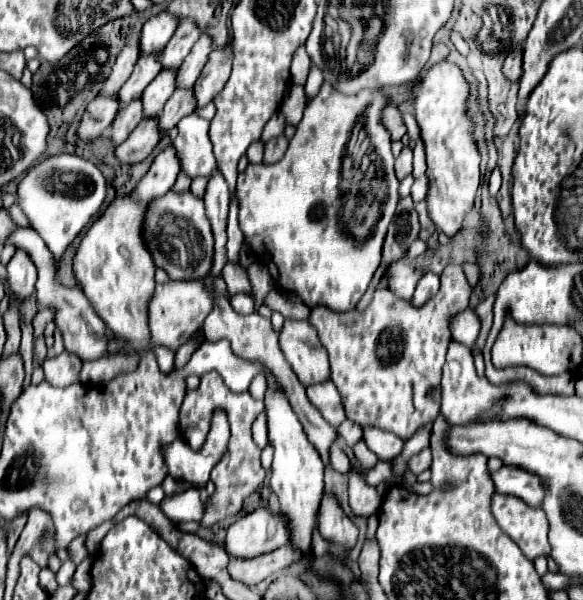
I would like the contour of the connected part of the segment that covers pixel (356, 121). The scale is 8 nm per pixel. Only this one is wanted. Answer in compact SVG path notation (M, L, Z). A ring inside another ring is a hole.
M324 83L320 93L306 103L304 117L298 123L286 155L274 165L248 163L238 175L238 221L246 245L258 261L268 267L276 287L296 293L308 307L326 305L334 311L354 309L380 265L386 229L400 201L400 181L394 173L390 133L380 125L384 105L386 97L380 91L366 89L358 95L342 95L334 91L330 83ZM358 125L360 131L374 131L374 151L382 159L388 179L382 217L366 243L358 243L346 235L338 217L343 206L340 182L344 151Z

